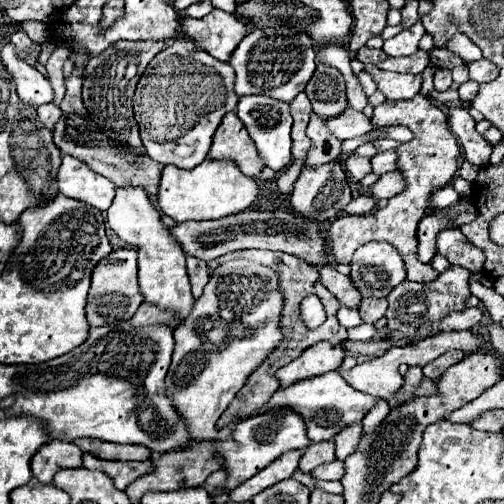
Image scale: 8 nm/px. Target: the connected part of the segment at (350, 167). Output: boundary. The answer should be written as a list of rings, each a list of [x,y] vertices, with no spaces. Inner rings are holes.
[[[351,154],[351,156],[345,160],[345,170],[347,170],[355,180],[361,180],[365,174],[371,172],[371,162],[369,162],[369,158],[361,158],[361,156]]]

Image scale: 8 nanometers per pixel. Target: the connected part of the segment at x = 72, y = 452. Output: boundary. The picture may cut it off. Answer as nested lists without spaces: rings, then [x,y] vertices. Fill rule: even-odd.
[[[51,440],[43,444],[31,460],[31,472],[39,482],[51,482],[55,472],[61,468],[79,468],[81,466],[81,448],[73,442]]]

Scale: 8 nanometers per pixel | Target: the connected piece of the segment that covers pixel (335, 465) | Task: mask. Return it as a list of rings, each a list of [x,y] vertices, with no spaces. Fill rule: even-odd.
[[[335,460],[331,464],[321,464],[313,470],[313,476],[319,480],[341,480],[343,478],[343,462]]]

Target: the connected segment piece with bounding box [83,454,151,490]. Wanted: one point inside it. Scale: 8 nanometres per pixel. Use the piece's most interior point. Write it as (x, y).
(123, 473)

